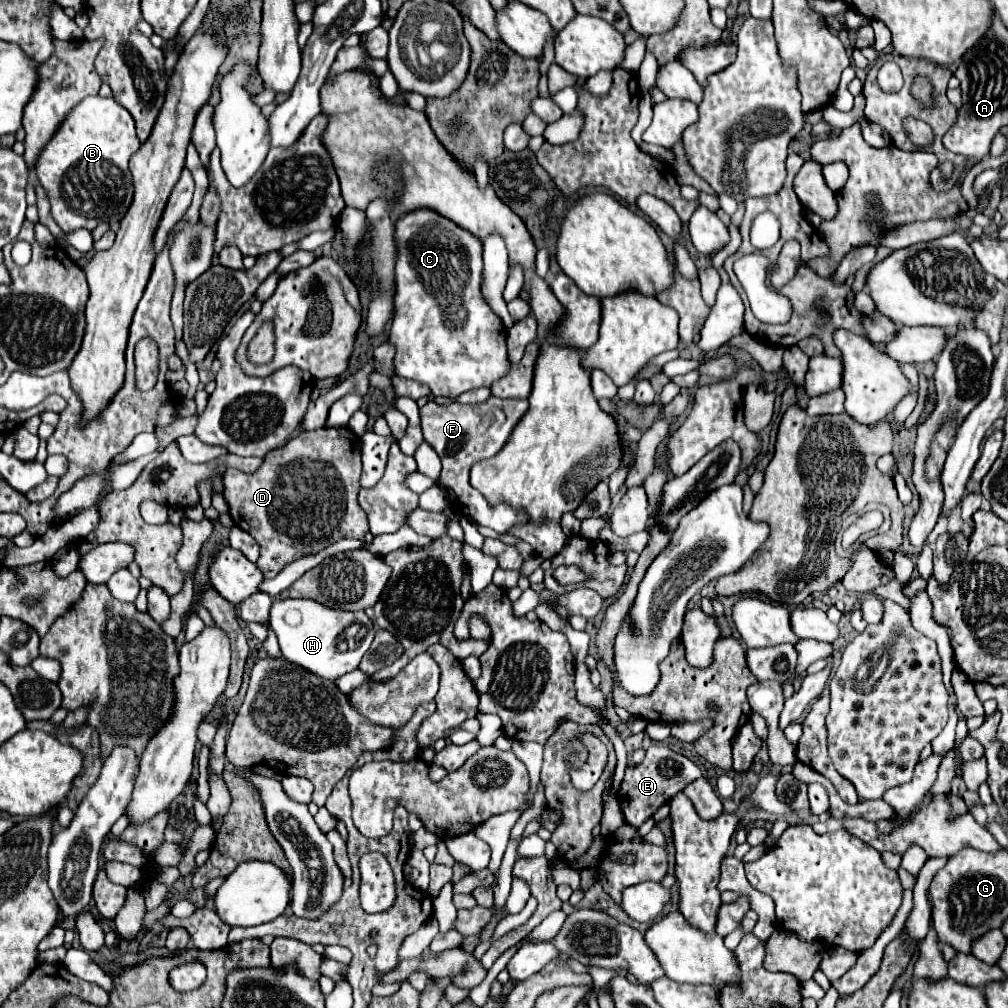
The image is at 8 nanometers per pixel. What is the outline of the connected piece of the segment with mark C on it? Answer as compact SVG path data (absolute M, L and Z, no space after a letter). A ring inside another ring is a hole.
M418 208L418 210L404 214L402 218L398 218L396 242L400 242L400 262L396 262L396 314L394 314L390 336L388 336L388 344L392 344L396 348L396 356L394 356L396 374L402 378L410 378L410 380L416 380L420 384L426 384L436 398L442 398L442 396L444 398L458 398L466 390L480 388L480 386L490 388L496 380L504 378L510 370L510 360L506 354L506 328L504 328L502 320L486 304L484 294L482 294L482 270L484 270L482 242L472 232L468 234L468 230L460 228L458 224L454 224L452 220L444 218L442 214L438 214L436 210L430 210L430 208Z

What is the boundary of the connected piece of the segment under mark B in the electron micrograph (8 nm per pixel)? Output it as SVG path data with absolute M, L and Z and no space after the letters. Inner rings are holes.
M98 94L86 96L82 102L78 102L72 108L72 112L62 120L54 136L48 140L48 146L40 150L38 154L40 158L36 160L38 180L50 196L54 220L64 232L74 232L80 228L94 230L98 224L106 222L106 216L110 224L118 224L118 220L122 218L122 214L128 210L132 202L134 190L132 190L132 176L128 170L128 160L138 148L140 148L140 140L136 136L134 118L114 98L102 98ZM70 166L72 166L72 192L68 190L70 188L70 178L68 178Z

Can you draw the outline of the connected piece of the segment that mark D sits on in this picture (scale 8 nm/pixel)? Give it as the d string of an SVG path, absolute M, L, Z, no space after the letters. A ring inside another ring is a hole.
M320 428L312 432L300 430L284 446L272 450L254 474L244 474L236 468L226 470L222 484L230 516L238 528L250 532L260 544L260 558L256 566L264 578L276 578L286 564L302 556L316 554L340 538L364 538L368 532L368 516L358 504L360 476L360 440L348 428Z

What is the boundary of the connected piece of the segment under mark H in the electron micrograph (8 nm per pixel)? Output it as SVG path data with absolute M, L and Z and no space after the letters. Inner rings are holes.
M274 600L270 610L270 626L276 632L282 656L288 662L298 664L310 670L312 674L328 680L334 680L350 670L356 670L360 658L364 656L364 652L370 648L374 640L374 624L370 618L366 618L364 612L332 610L314 600ZM354 624L360 626L358 630L354 630L354 636L352 636L354 646L348 644L346 650L342 650L338 644L338 638L344 638L346 642L348 638L344 632Z

